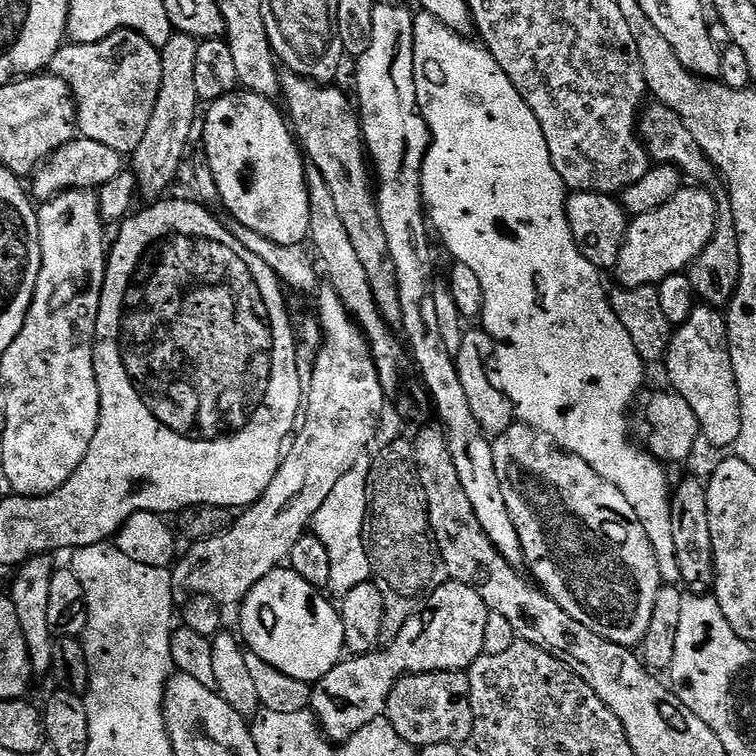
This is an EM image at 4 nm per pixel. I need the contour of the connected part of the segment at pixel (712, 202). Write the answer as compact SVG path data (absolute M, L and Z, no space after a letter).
M688 186L667 197L659 206L635 217L627 225L626 235L618 248L620 268L628 272L629 289L643 289L643 284L655 285L668 275L683 273L695 260L716 232L716 200L700 186Z

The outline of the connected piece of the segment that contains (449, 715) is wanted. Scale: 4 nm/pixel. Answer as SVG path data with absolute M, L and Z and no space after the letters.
M459 671L418 673L403 676L397 680L389 692L386 718L394 726L394 730L413 746L430 744L447 744L461 739L463 734L472 731L472 707L468 701L468 681Z

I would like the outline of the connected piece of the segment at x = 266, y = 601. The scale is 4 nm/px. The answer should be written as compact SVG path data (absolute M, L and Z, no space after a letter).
M279 566L262 577L254 587L249 590L242 601L240 612L240 628L244 631L243 643L249 644L256 656L276 667L282 674L300 679L308 685L314 685L330 672L331 668L341 662L344 647L344 627L340 621L337 605L331 604L324 597L323 591L317 590L293 572L288 566Z

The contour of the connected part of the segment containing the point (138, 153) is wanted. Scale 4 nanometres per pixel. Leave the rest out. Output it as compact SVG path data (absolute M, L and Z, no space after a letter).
M175 33L161 49L163 78L160 79L159 96L147 124L142 142L132 153L133 171L141 191L150 188L150 196L162 193L172 182L182 164L186 146L190 142L200 101L194 82L194 66L199 43L197 39L182 33Z

